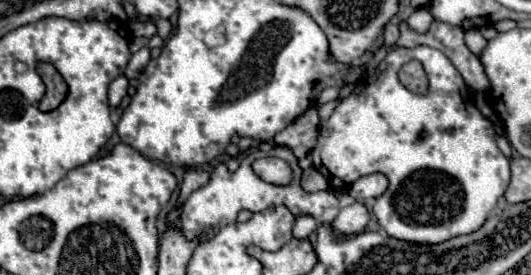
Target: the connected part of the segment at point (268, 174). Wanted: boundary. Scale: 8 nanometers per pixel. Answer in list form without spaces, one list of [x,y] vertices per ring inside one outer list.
[[[261,158],[253,162],[253,172],[269,184],[291,184],[291,166],[281,158]]]

